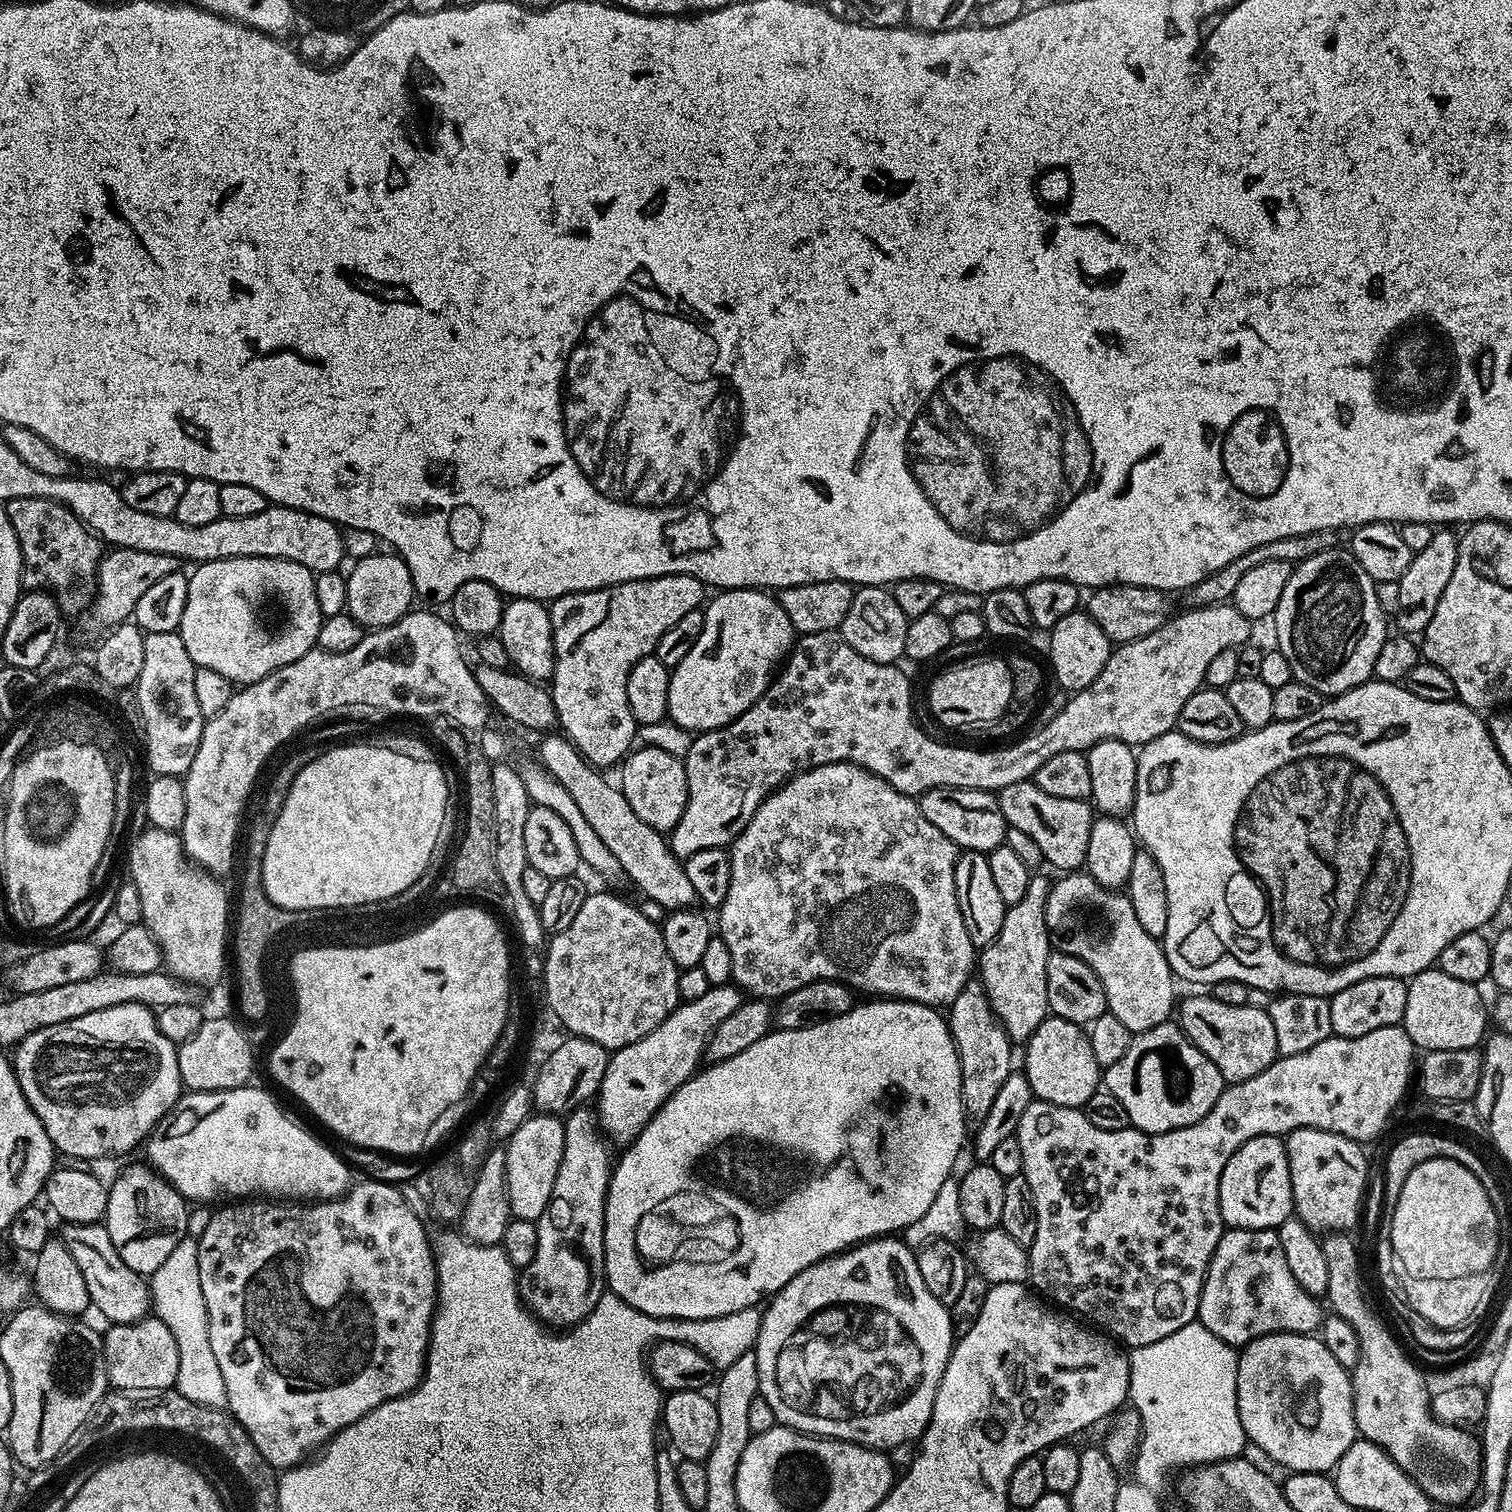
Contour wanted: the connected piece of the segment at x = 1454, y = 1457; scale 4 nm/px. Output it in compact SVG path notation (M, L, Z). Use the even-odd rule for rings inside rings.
M1333 1232L1323 1237L1322 1243L1326 1266L1330 1266L1327 1303L1332 1303L1331 1311L1346 1318L1346 1322L1354 1326L1354 1334L1358 1334L1360 1353L1356 1367L1350 1372L1357 1433L1397 1460L1428 1495L1429 1501L1463 1505L1477 1495L1480 1486L1480 1441L1463 1427L1443 1424L1433 1418L1430 1388L1424 1385L1424 1376L1416 1369L1417 1361L1405 1351L1393 1329L1372 1313L1364 1297L1364 1288L1360 1285L1360 1256L1352 1238Z

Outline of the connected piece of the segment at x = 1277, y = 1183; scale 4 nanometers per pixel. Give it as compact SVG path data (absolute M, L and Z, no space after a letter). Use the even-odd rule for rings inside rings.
M1279 1136L1250 1138L1226 1162L1220 1179L1220 1213L1225 1225L1233 1228L1279 1229L1293 1215L1292 1183L1287 1143Z

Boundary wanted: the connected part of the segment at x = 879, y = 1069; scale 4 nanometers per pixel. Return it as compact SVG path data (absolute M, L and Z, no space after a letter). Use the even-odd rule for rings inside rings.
M872 998L869 1001L869 1004L857 1003L849 1012L841 1016L821 1018L817 1020L814 1026L810 1026L809 1028L781 1028L779 1030L768 1031L764 1037L758 1039L758 1042L755 1042L752 1046L748 1046L740 1054L736 1054L732 1058L726 1058L720 1063L709 1063L707 1066L701 1067L695 1076L691 1076L686 1083L678 1086L678 1090L674 1090L674 1094L670 1094L668 1101L656 1111L654 1118L649 1124L637 1134L631 1144L627 1145L621 1151L624 1153L618 1156L618 1163L613 1167L611 1176L608 1177L608 1194L604 1197L604 1274L607 1287L615 1296L622 1298L630 1306L634 1306L634 1310L642 1310L642 1314L650 1314L658 1318L694 1318L695 1320L722 1318L722 1314L734 1314L734 1310L746 1310L747 1308L757 1307L761 1303L759 1301L760 1299L763 1301L765 1298L775 1296L777 1292L781 1292L784 1289L786 1282L790 1282L790 1278L794 1278L802 1270L814 1266L819 1260L824 1260L828 1256L835 1256L857 1244L864 1243L865 1240L884 1238L889 1234L899 1233L901 1230L911 1226L912 1223L918 1222L926 1214L926 1210L930 1209L930 1206L933 1205L934 1198L937 1197L938 1190L941 1189L942 1184L946 1182L948 1177L953 1175L954 1170L952 1170L952 1167L955 1166L956 1159L960 1156L960 1147L964 1144L964 1123L966 1123L966 1117L964 1107L962 1106L962 1070L960 1069L960 1059L956 1053L956 1043L952 1037L952 1031L948 1029L947 1019L941 1013L939 1016L936 1013L939 1011L935 1007L926 1004L915 1004L912 1000L897 1000L895 998ZM716 1210L720 1210L722 1214L728 1214L728 1216L734 1216L736 1218L736 1222L738 1222L738 1244L740 1246L738 1246L736 1252L732 1252L730 1256L726 1256L726 1260L716 1262L716 1258L712 1258L712 1262L706 1264L706 1266L714 1266L716 1264L716 1270L710 1270L708 1276L704 1276L706 1282L702 1282L702 1288L710 1288L710 1296L706 1294L706 1296L680 1296L680 1298L678 1296L660 1296L658 1298L658 1296L654 1296L654 1292L650 1294L650 1290L646 1288L646 1284L642 1284L642 1286L640 1284L632 1284L632 1282L640 1282L638 1278L642 1276L640 1266L636 1266L634 1242L636 1242L638 1230L640 1230L640 1226L642 1226L642 1222L646 1218L666 1220L670 1230L676 1228L678 1230L678 1242L676 1242L678 1262L680 1264L686 1264L686 1266L696 1266L694 1260L692 1260L692 1254L690 1254L690 1246L688 1246L688 1232L690 1232L690 1228L692 1228L694 1222L708 1222L714 1216Z

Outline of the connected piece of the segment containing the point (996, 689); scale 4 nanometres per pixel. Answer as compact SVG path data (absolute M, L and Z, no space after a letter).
M996 656L948 668L938 673L928 684L928 708L933 718L948 728L964 728L967 724L987 726L991 720L1009 711L1013 700L1007 659L999 660Z

